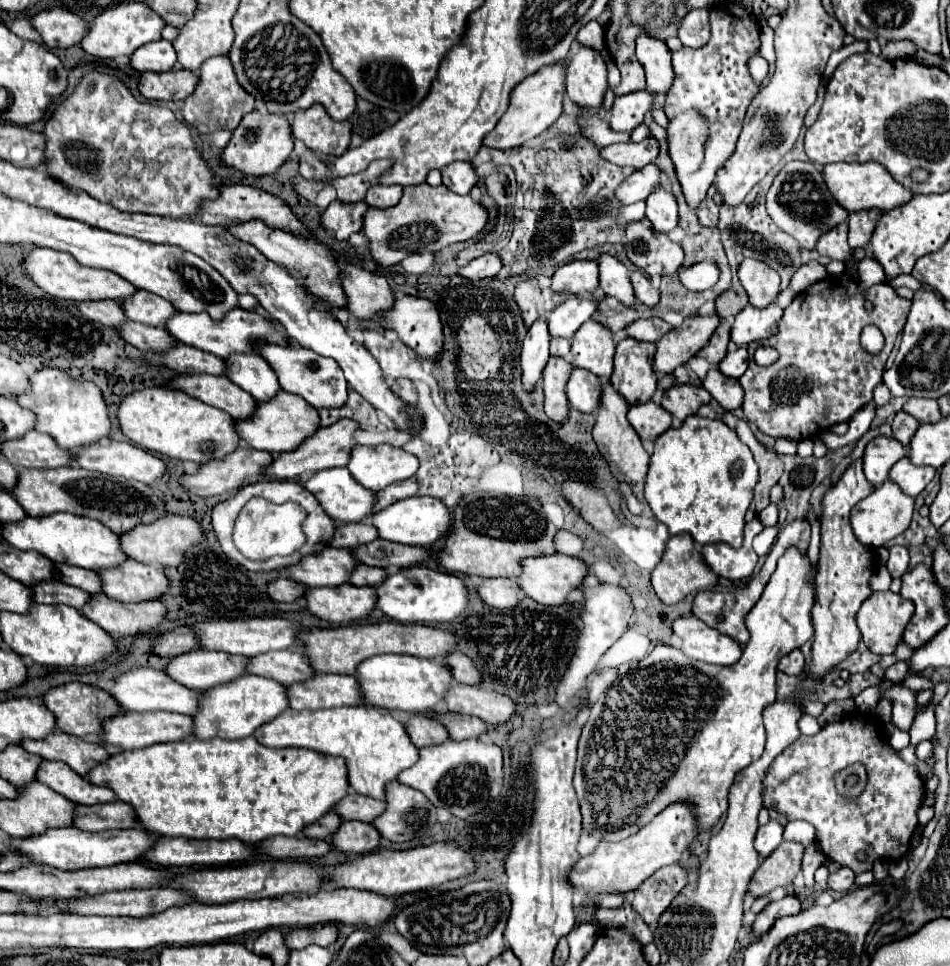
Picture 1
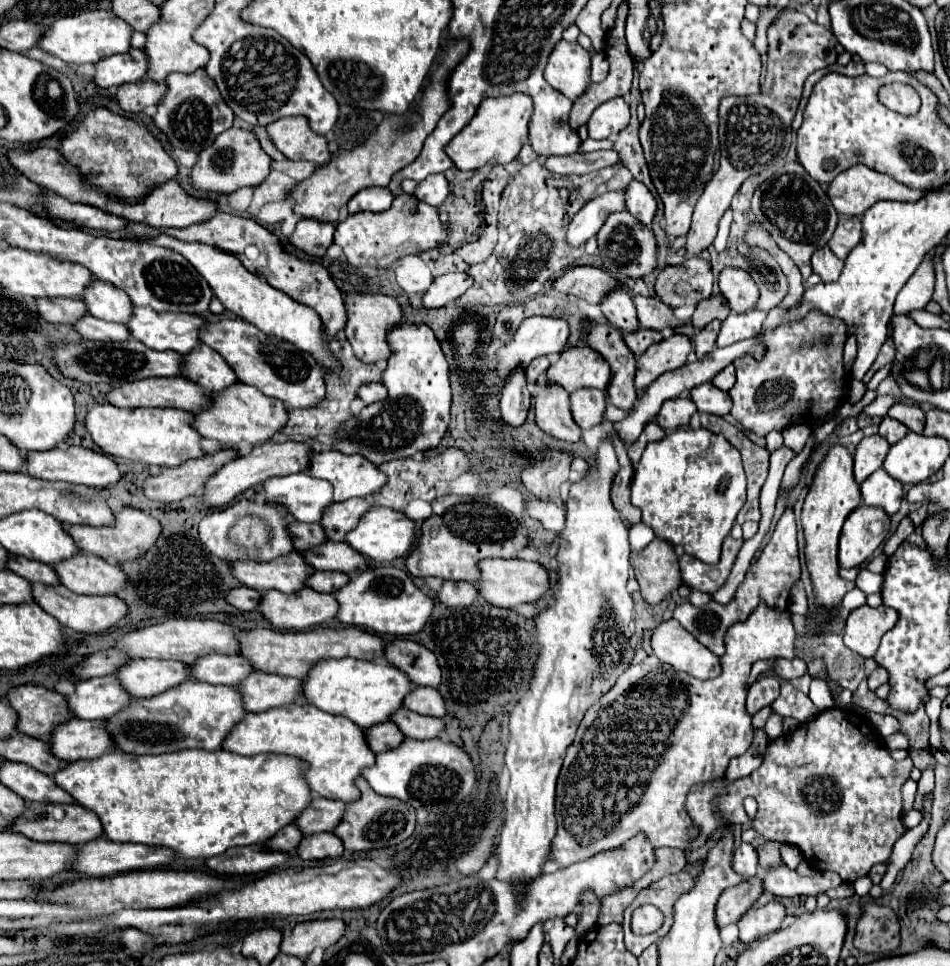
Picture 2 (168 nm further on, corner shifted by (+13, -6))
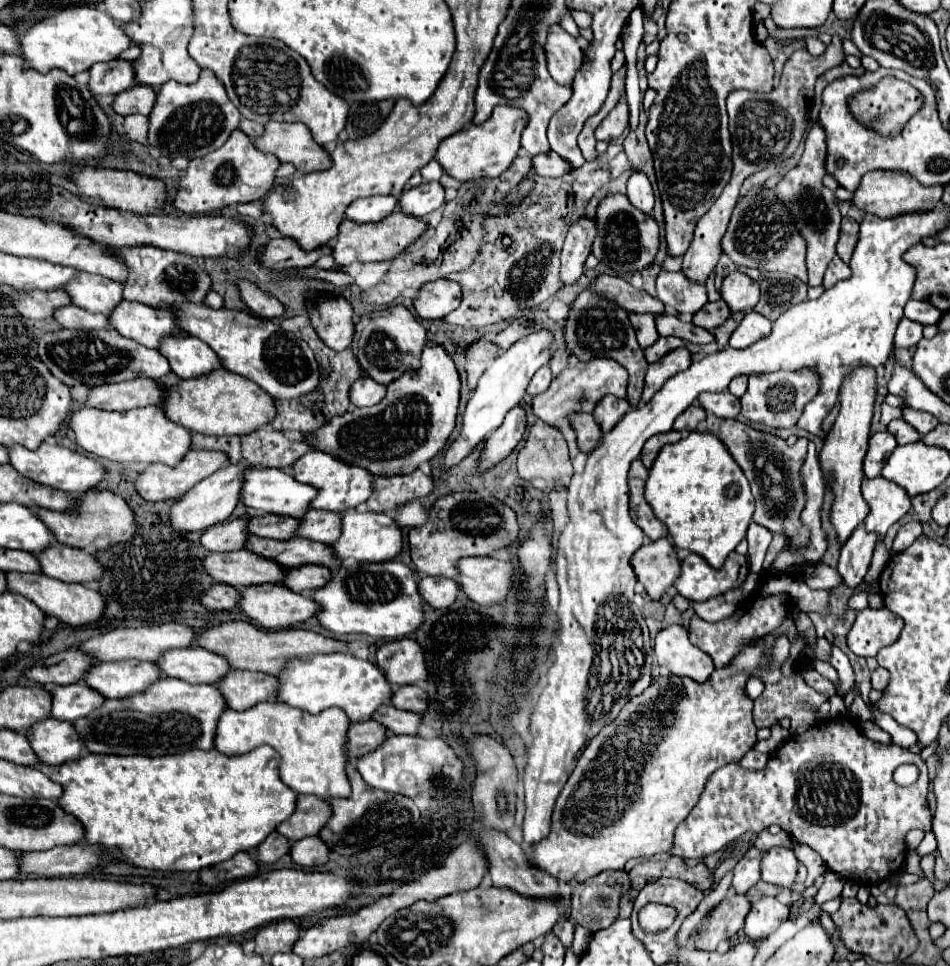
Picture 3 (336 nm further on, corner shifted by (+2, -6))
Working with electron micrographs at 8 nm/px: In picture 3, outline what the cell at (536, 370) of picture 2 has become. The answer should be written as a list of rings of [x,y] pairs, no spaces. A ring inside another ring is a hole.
[[[542,366],[534,376],[532,376],[532,380],[530,380],[530,384],[528,384],[528,394],[542,394],[542,392],[546,392],[546,388],[550,386],[550,380],[552,380],[552,374],[550,374],[550,370],[548,370],[548,366]]]

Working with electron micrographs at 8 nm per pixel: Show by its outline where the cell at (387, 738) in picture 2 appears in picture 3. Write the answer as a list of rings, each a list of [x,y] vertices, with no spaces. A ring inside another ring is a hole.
[[[374,720],[352,722],[348,728],[346,756],[352,760],[362,754],[368,754],[368,750],[374,750],[374,746],[380,746],[384,738],[386,738],[386,730],[378,722]]]

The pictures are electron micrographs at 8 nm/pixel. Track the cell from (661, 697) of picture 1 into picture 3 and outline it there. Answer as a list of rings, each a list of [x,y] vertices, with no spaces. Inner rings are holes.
[[[756,642],[746,646],[730,666],[716,670],[704,684],[680,676],[654,678],[644,696],[640,694],[624,706],[616,718],[618,722],[604,726],[604,730],[592,738],[556,800],[550,834],[530,848],[528,862],[560,882],[582,884],[604,870],[622,870],[632,858],[670,852],[674,830],[698,804],[706,780],[718,768],[740,762],[756,744],[752,700],[744,694],[744,684],[760,658],[762,644]]]

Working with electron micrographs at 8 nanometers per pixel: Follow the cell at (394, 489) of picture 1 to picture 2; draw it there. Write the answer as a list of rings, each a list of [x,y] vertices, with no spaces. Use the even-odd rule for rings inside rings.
[[[351,498],[345,502],[333,504],[327,512],[325,518],[321,520],[321,526],[325,526],[325,534],[329,534],[329,540],[333,542],[343,542],[347,532],[351,532],[361,516],[371,508],[373,504],[367,504],[365,498]]]

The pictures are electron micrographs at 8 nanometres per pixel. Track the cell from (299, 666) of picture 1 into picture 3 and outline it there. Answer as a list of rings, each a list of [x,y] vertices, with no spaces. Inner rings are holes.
[[[174,648],[162,652],[162,656],[154,662],[154,666],[170,678],[180,678],[190,684],[216,684],[228,670],[228,662],[224,658],[200,648]]]

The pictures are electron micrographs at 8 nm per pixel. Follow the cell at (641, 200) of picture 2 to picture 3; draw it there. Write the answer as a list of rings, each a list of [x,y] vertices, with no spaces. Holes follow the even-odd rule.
[[[632,172],[632,176],[628,178],[628,186],[626,186],[626,196],[628,200],[640,208],[646,214],[652,214],[654,208],[654,192],[650,186],[650,180],[646,178],[644,172]]]

